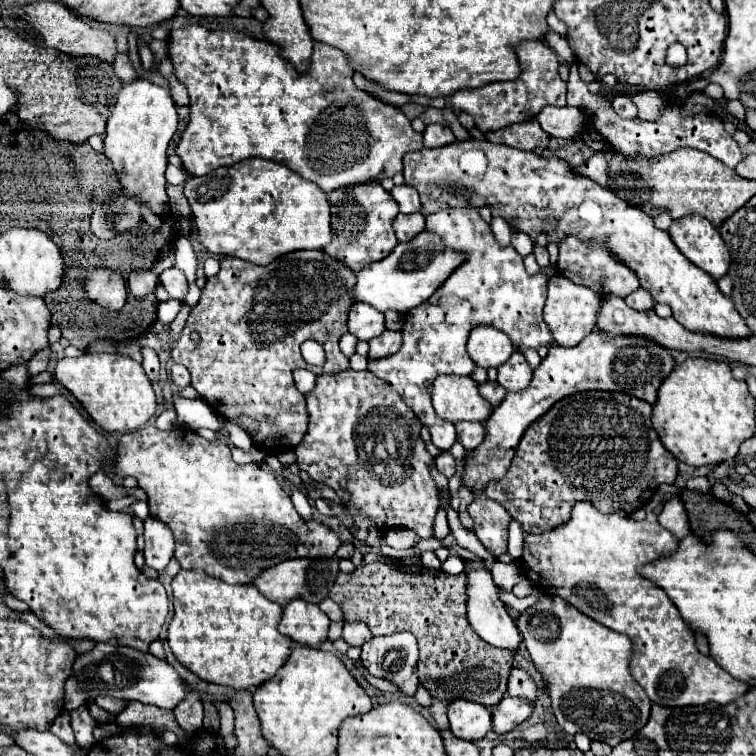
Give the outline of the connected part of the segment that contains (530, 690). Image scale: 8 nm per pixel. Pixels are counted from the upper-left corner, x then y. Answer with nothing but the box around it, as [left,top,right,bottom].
[507,666,537,700]

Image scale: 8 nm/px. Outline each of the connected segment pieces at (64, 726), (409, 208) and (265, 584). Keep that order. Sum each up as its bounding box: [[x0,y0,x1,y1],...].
[[49,710,77,746],[391,186,421,214],[253,556,339,606]]

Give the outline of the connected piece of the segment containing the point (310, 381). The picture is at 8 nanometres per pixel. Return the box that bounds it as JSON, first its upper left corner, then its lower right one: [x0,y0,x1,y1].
[293,370,317,394]

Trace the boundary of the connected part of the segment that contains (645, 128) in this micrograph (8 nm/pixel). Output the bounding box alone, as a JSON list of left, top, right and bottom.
[567,64,743,168]

